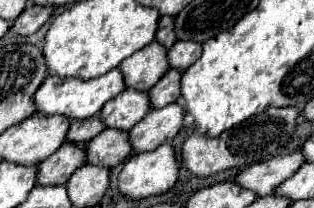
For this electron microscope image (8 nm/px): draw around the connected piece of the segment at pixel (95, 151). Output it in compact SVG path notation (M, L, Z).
M105 128L99 136L95 136L87 144L87 162L95 166L107 166L113 168L121 162L125 162L131 156L131 144L129 144L129 132Z

